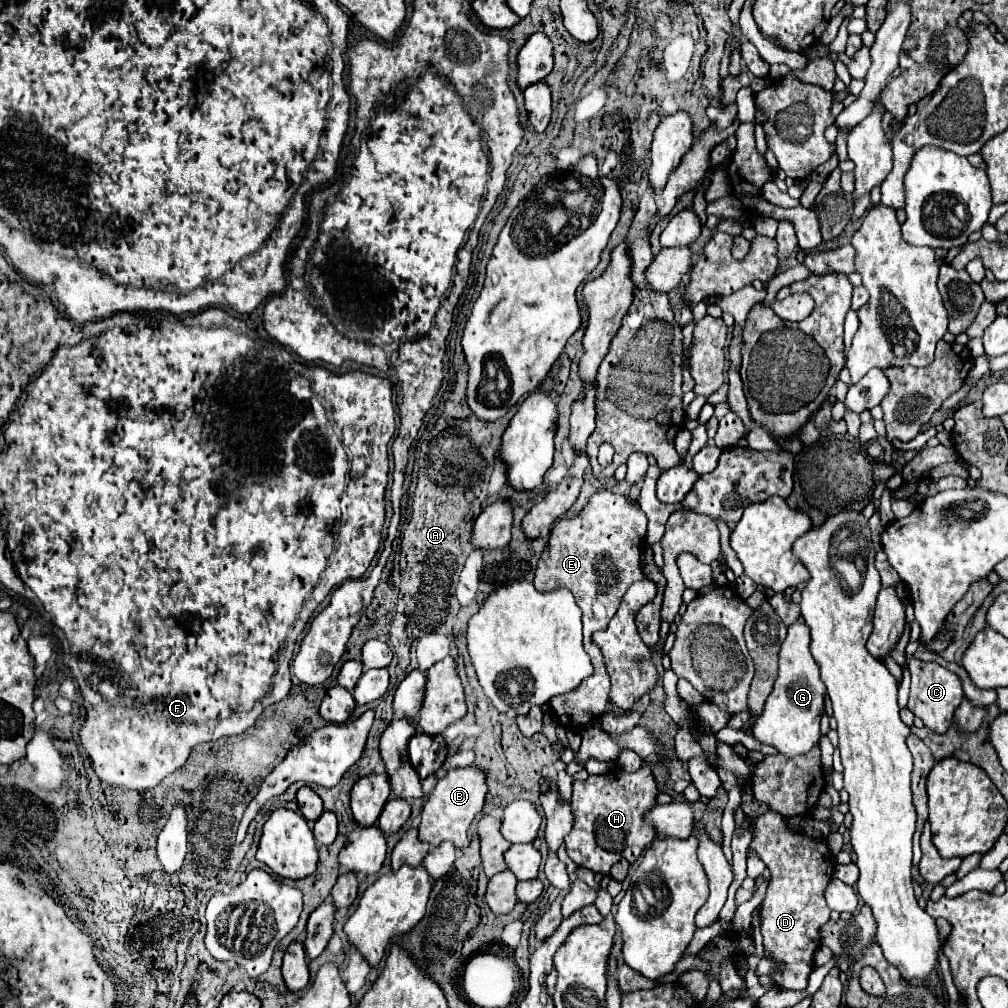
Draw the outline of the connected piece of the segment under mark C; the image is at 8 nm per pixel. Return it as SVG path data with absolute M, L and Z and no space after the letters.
M910 659L908 669L912 675L908 709L924 721L924 727L928 727L936 733L946 733L948 727L952 725L954 711L958 709L960 701L964 699L964 689L962 689L958 675L944 669L942 665L934 663L934 661L920 661L920 659Z

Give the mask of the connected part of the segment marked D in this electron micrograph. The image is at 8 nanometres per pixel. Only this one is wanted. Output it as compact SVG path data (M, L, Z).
M766 811L756 819L754 839L748 851L756 853L758 859L762 859L770 869L766 899L760 907L760 931L764 953L770 953L774 963L784 963L784 973L770 973L770 977L782 989L804 991L812 971L812 955L820 947L818 931L830 919L824 889L834 873L834 857L826 841L792 831L784 817L774 811Z

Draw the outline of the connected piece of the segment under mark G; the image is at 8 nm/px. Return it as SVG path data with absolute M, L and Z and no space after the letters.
M804 623L788 627L788 635L778 651L778 677L774 681L774 689L752 729L754 739L774 745L786 757L804 755L820 743L820 719L824 713L826 687L820 679L818 663L808 653L808 635L808 625Z

